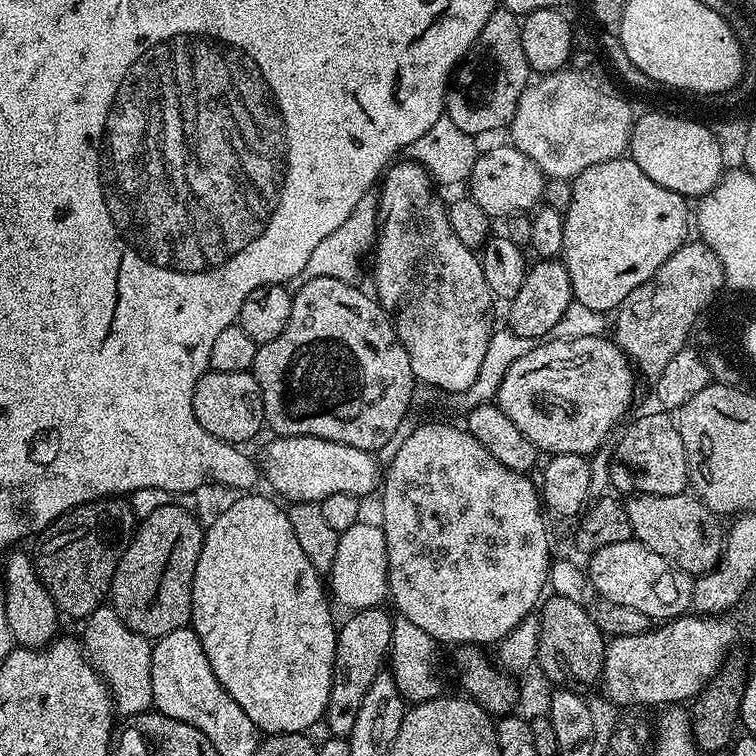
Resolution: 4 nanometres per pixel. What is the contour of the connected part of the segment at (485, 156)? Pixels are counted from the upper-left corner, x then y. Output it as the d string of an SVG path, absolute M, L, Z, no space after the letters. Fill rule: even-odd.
M504 142L497 148L486 149L485 152L483 149L477 155L474 170L466 181L466 192L474 202L478 202L478 206L482 206L482 210L486 210L490 218L511 218L527 213L527 208L535 209L545 199L546 177L537 164L530 162L530 158L522 154L522 150Z

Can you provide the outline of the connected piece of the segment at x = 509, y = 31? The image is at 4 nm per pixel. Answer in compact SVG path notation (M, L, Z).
M499 7L486 18L486 26L482 26L482 34L478 34L472 51L464 57L462 63L455 69L450 80L446 97L446 115L458 130L480 138L483 132L496 132L500 127L511 125L512 115L518 106L518 98L527 90L530 83L530 69L526 62L526 54L522 51L521 17L515 16L510 10Z

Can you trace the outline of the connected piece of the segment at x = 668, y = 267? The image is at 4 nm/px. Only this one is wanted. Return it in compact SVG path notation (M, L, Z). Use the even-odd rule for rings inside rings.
M686 242L642 286L630 294L615 309L614 339L641 377L655 378L666 370L670 358L689 343L688 331L696 315L712 300L712 295L725 283L724 268L712 249L703 242Z

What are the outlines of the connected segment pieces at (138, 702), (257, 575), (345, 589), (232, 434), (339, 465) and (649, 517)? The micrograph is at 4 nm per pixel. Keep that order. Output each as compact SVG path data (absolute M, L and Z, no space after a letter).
M110 606L95 608L83 621L84 636L82 635L82 647L92 667L100 674L100 679L108 685L109 693L112 697L112 706L117 713L121 712L121 717L127 718L136 716L140 712L149 711L153 707L152 687L150 686L150 658L152 657L152 644L149 637L138 634L122 622L122 618Z
M240 494L236 501L229 508L224 508L212 520L212 525L207 525L204 541L202 542L202 554L198 558L198 566L194 566L194 582L192 583L192 619L190 627L198 634L198 642L202 642L202 650L206 650L206 658L210 662L210 670L214 670L214 678L218 678L218 682L222 686L222 690L226 690L226 694L230 694L230 698L234 698L234 702L238 702L238 706L242 706L242 710L246 710L246 718L250 718L250 722L254 722L254 726L264 734L275 734L277 732L303 732L307 733L308 728L318 725L324 719L324 711L330 702L330 686L332 685L332 675L334 674L334 658L336 657L336 634L338 631L337 621L332 621L332 608L329 593L326 591L325 581L322 579L321 573L314 570L314 566L310 562L310 558L302 550L298 538L294 535L294 526L290 526L290 518L287 511L283 507L279 508L275 504L275 499L267 500L264 496L252 496L256 494Z
M361 520L340 533L337 553L328 573L328 586L333 596L351 611L379 607L389 595L388 547L383 527Z
M251 371L238 374L203 372L194 386L194 418L214 438L225 440L228 444L243 445L243 440L252 440L265 427L264 407L260 387Z
M276 436L264 452L262 476L268 479L277 497L285 496L285 501L319 504L321 500L330 498L330 494L367 498L372 491L375 493L382 480L382 464L373 453L342 442L313 436Z
M639 494L627 501L628 517L632 535L654 554L666 558L675 568L680 568L695 578L704 575L720 560L726 539L725 525L706 505L692 494L679 496L642 496Z

